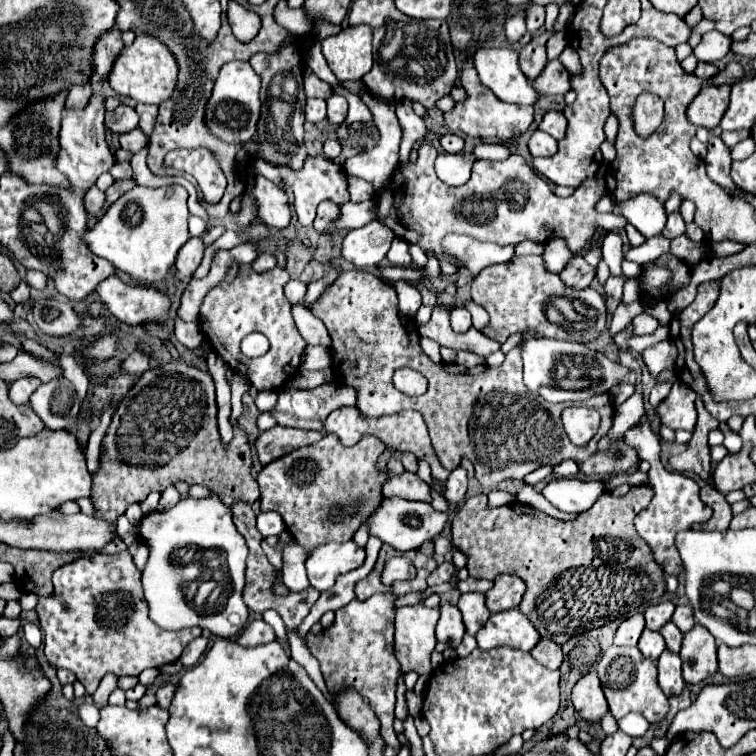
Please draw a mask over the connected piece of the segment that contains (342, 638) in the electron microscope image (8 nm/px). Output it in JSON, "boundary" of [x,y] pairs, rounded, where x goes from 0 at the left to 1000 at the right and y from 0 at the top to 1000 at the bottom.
{"boundary":[[[519,783],[495,786],[487,794],[466,794],[455,804],[444,807],[444,820],[437,831],[423,839],[407,839],[407,854],[421,870],[426,894],[437,918],[468,907],[479,923],[487,923],[489,937],[497,942],[505,963],[503,971],[521,992],[529,992],[532,984],[524,976],[519,963],[521,955],[521,931],[524,931],[524,899],[532,894],[529,878],[521,868],[521,810],[526,788]]]}

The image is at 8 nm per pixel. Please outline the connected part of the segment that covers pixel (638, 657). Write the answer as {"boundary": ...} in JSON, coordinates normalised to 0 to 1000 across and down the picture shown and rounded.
{"boundary":[[[807,854],[796,873],[791,876],[791,897],[799,910],[799,921],[807,934],[807,944],[820,952],[833,942],[847,942],[854,947],[860,958],[868,958],[884,942],[884,923],[873,913],[868,899],[868,878],[847,865],[844,857],[825,857],[825,854]]]}

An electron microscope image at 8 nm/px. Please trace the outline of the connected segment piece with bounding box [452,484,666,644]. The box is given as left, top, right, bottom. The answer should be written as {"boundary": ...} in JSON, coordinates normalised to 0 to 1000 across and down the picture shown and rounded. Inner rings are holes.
{"boundary":[[[854,640],[836,643],[836,648],[828,651],[825,656],[810,656],[799,651],[780,675],[765,680],[759,688],[738,688],[720,680],[712,672],[693,667],[648,672],[643,653],[632,653],[619,659],[601,683],[598,720],[619,735],[616,751],[622,762],[653,769],[659,759],[669,757],[690,765],[696,772],[696,786],[685,804],[709,828],[717,844],[730,844],[735,852],[746,852],[757,841],[770,839],[772,833],[786,833],[815,817],[828,817],[839,810],[852,810],[860,799],[868,799],[878,788],[881,783],[878,757],[865,743],[860,722],[844,709],[836,693],[839,683],[847,675],[852,675],[860,667],[860,661],[862,661],[862,646]],[[788,722],[794,722],[794,728],[804,733],[804,741],[812,738],[815,728],[823,728],[823,733],[815,733],[815,741],[810,743],[799,743]]]}

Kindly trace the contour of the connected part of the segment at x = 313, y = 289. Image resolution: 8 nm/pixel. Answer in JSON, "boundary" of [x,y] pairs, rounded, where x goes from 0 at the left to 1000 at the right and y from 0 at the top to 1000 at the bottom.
{"boundary":[[[440,352],[438,358],[429,364],[422,370],[411,373],[406,378],[406,386],[401,398],[401,405],[409,409],[409,405],[414,402],[425,389],[429,388],[430,381],[438,377],[448,365],[450,354]]]}

